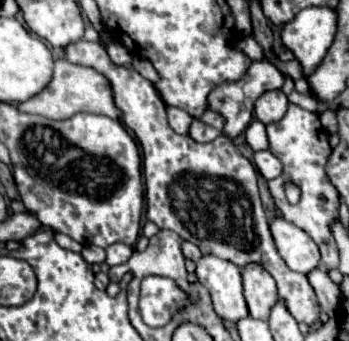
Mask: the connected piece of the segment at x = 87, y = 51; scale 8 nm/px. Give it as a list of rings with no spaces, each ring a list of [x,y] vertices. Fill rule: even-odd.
[[[76,41],[64,51],[70,63],[92,67],[110,81],[114,103],[122,113],[122,123],[134,131],[142,147],[148,219],[160,229],[176,231],[182,239],[198,245],[202,255],[216,255],[236,263],[238,267],[260,263],[276,279],[278,295],[286,301],[292,317],[298,323],[314,325],[320,319],[316,293],[306,275],[290,271],[278,255],[260,203],[256,171],[252,163],[236,151],[234,143],[222,135],[210,143],[196,143],[190,137],[174,133],[166,121],[166,103],[158,95],[156,87],[134,71],[134,67],[114,65],[102,43]]]

